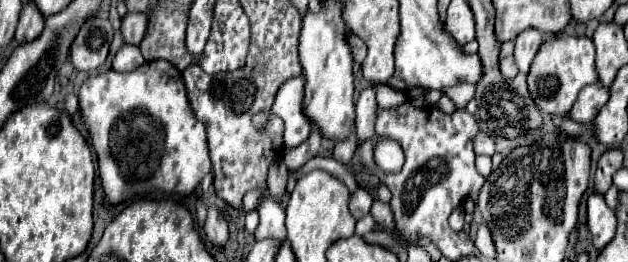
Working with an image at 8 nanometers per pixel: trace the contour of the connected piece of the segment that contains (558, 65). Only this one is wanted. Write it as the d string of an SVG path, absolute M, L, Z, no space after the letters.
M559 36L551 42L543 42L531 70L527 74L529 92L543 114L551 116L567 116L573 108L577 94L583 86L597 82L597 70L595 70L595 48L591 38L573 38L573 36Z

